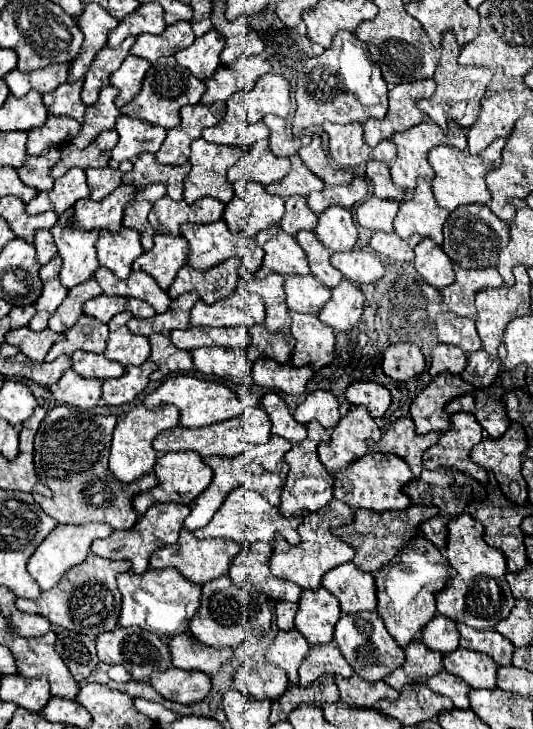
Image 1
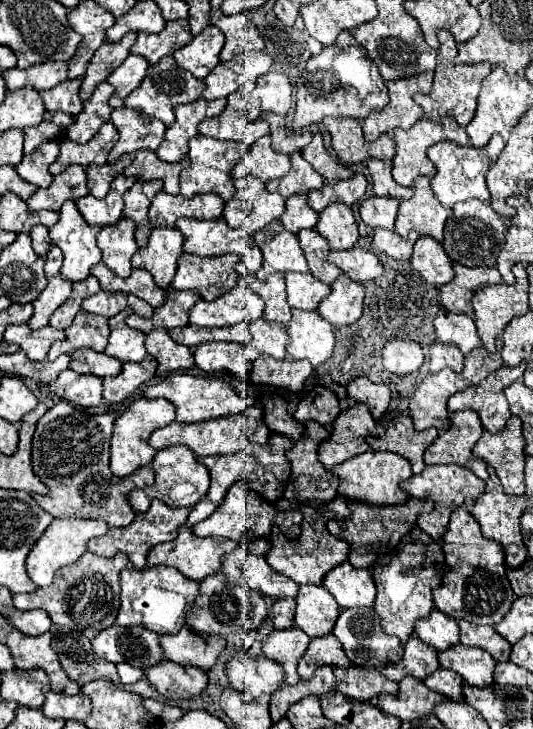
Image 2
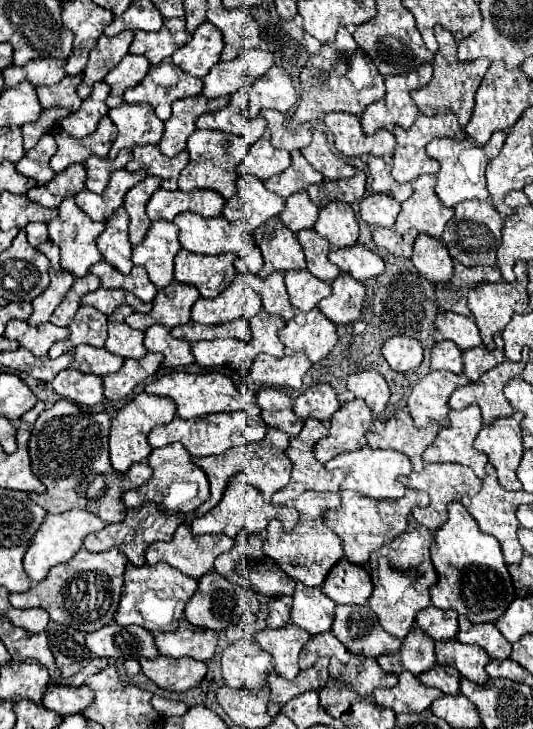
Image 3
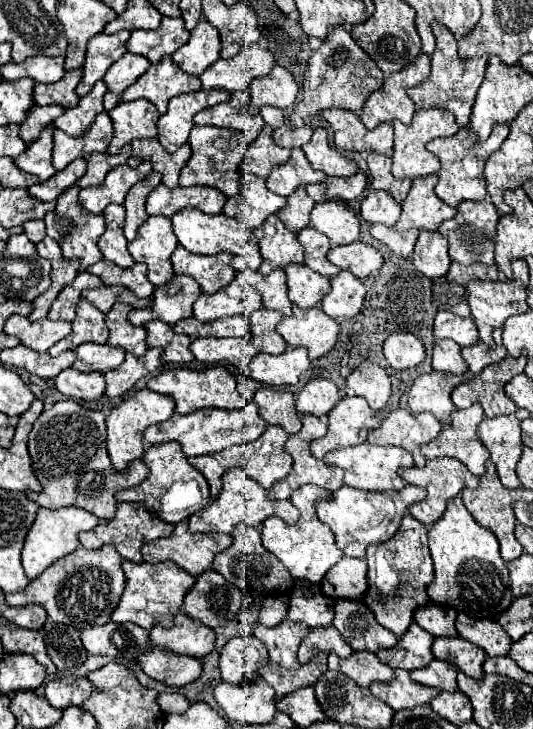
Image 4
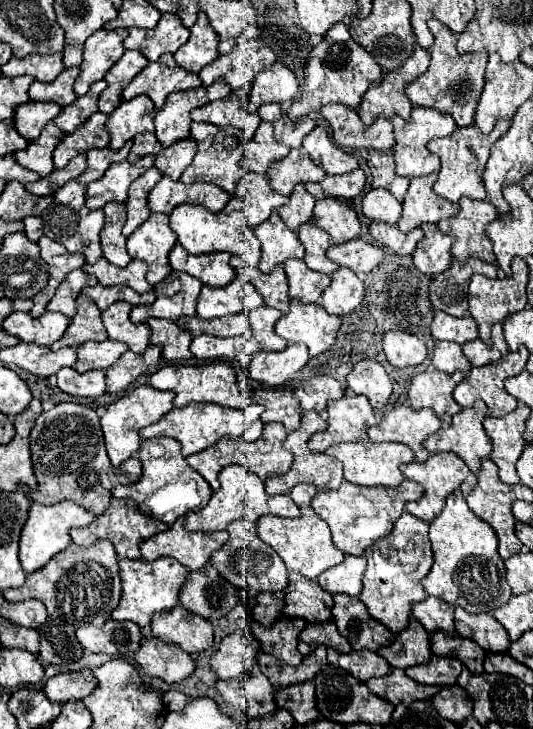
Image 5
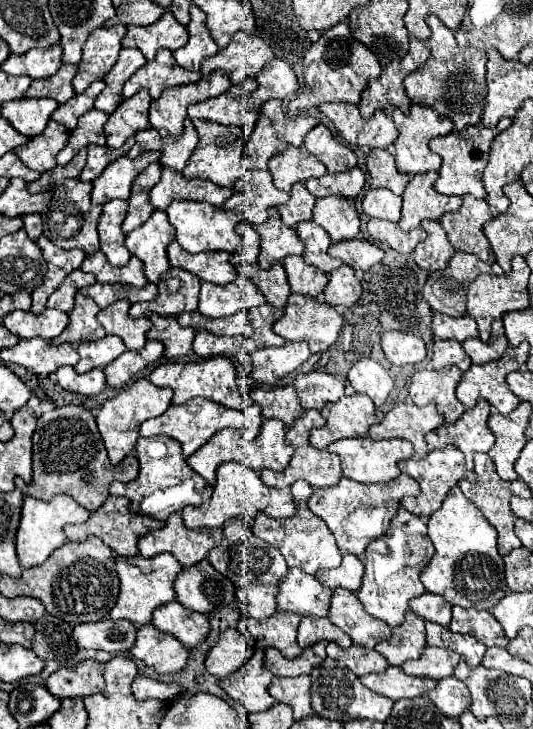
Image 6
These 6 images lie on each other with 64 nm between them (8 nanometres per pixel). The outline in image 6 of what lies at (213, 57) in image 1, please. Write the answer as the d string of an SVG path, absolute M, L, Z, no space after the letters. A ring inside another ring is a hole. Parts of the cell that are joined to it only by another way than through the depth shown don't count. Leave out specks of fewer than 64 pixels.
M198 6L190 8L190 22L188 22L188 34L190 40L186 46L178 48L174 52L176 62L186 70L198 70L200 62L212 54L218 52L218 44L212 40L208 30L204 28L204 12Z

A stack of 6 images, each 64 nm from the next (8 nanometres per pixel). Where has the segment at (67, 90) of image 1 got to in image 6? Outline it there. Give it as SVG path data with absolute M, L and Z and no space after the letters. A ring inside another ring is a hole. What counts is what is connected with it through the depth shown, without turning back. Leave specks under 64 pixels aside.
M62 64L60 72L56 76L50 76L48 80L32 80L28 92L24 92L26 98L54 98L58 104L68 102L74 98L74 88L72 88L72 78L76 74L74 64Z

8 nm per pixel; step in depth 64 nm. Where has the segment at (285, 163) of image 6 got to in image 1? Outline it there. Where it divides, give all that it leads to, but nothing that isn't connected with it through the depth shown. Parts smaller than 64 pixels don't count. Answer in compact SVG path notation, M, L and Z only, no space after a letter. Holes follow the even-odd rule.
M298 154L290 156L290 160L292 160L292 170L282 180L266 186L266 190L270 194L278 194L282 198L290 198L294 194L308 196L310 192L324 188L324 182L308 170L308 166L300 160Z

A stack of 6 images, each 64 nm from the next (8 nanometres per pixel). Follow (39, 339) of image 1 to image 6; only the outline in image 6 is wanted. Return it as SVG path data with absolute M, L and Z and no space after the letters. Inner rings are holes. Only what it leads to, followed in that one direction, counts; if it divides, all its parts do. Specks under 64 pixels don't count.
M44 308L40 314L14 310L4 316L4 326L20 338L40 336L44 340L54 340L68 326L68 314L54 308Z

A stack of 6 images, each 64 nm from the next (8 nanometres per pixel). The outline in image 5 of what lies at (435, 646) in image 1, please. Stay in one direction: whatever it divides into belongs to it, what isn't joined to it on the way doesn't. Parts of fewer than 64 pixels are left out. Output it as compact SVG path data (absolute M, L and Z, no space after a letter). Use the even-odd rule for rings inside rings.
M426 596L422 602L412 604L412 616L428 630L444 630L448 634L454 634L454 606L434 598Z

